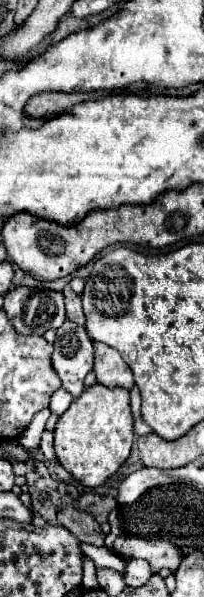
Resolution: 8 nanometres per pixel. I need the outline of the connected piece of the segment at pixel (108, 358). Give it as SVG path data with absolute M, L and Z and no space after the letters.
M94 343L94 347L96 347L96 361L94 361L96 381L106 387L132 389L134 375L126 365L126 361L120 357L120 353L102 343Z

